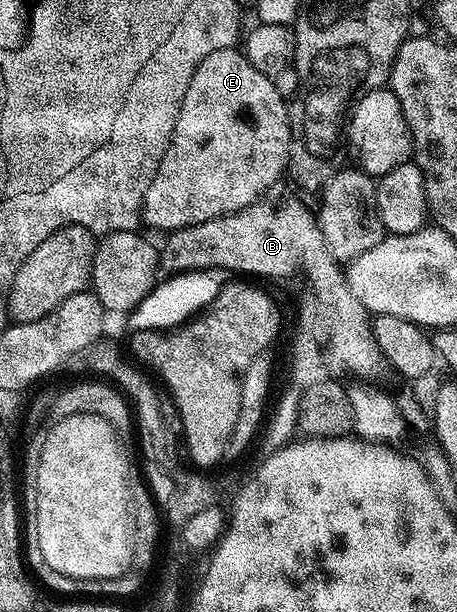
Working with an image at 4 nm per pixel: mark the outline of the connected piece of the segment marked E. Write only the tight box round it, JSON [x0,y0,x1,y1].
[141,47,290,234]

